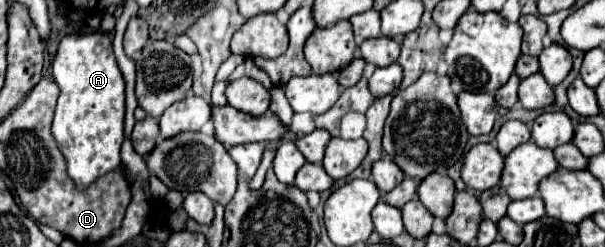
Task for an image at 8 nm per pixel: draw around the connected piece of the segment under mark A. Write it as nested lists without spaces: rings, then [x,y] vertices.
[[[87,33],[87,35],[65,35],[65,39],[59,43],[57,57],[53,61],[53,77],[55,83],[61,89],[61,95],[57,99],[55,119],[51,125],[53,139],[57,147],[61,147],[61,153],[67,161],[67,175],[73,179],[77,189],[87,189],[95,179],[101,175],[117,169],[121,165],[119,151],[123,143],[123,117],[125,117],[125,81],[117,67],[111,39],[101,33]]]

